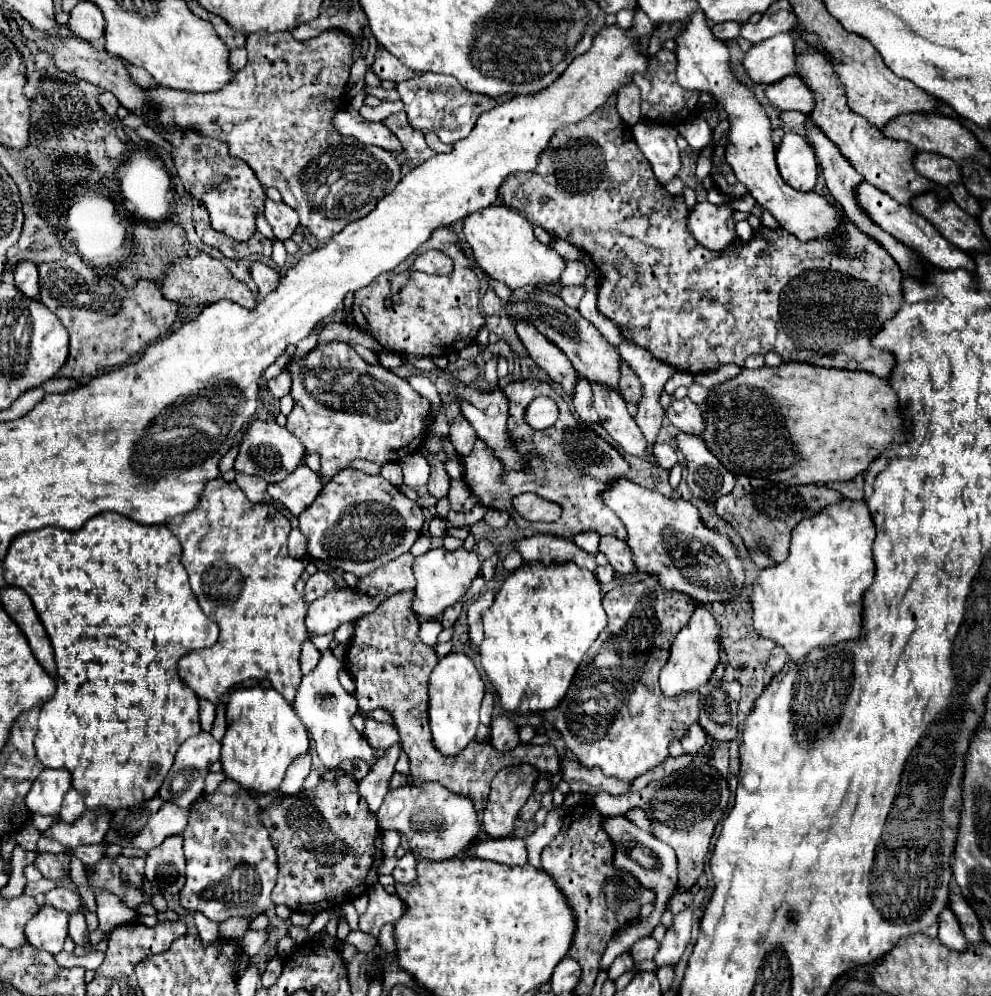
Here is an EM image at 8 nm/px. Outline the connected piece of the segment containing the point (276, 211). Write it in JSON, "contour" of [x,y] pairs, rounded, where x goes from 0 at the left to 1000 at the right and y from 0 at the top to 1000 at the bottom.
{"contour":[[[268,200],[266,205],[266,218],[272,224],[276,236],[287,244],[289,240],[295,240],[299,228],[301,228],[301,214],[295,212],[295,208],[289,208],[287,204]]]}

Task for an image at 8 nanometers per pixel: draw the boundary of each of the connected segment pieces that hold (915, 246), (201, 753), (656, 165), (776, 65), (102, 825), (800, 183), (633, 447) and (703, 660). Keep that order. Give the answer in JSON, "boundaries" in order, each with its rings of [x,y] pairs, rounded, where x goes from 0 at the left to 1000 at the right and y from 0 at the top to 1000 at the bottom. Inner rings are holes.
{"boundaries":[[[[868,184],[864,188],[864,204],[866,208],[876,216],[876,220],[880,220],[880,224],[884,224],[890,232],[898,234],[900,238],[908,240],[912,246],[916,246],[920,252],[924,252],[928,258],[932,258],[934,262],[938,262],[940,266],[959,272],[959,270],[967,270],[973,268],[977,272],[983,272],[983,262],[981,258],[977,258],[973,252],[969,252],[967,248],[963,248],[961,244],[957,244],[947,232],[945,228],[940,228],[930,216],[926,216],[924,212],[920,212],[914,206],[904,204],[902,200],[896,200],[896,196],[892,196],[890,192],[884,192],[884,188],[876,188],[876,184]]],[[[204,734],[202,738],[188,742],[178,756],[178,762],[176,762],[172,776],[168,778],[163,790],[159,792],[159,800],[163,800],[170,806],[176,806],[184,812],[192,812],[192,808],[206,796],[206,782],[212,774],[212,768],[216,764],[220,764],[220,760],[222,760],[222,746],[212,736]]],[[[648,119],[638,128],[638,136],[668,186],[684,176],[686,150],[682,146],[682,128]]],[[[787,33],[753,51],[749,65],[755,77],[765,85],[777,85],[791,75],[803,73],[803,53],[797,33]]],[[[87,814],[77,822],[75,826],[54,826],[48,830],[42,838],[59,844],[61,848],[69,852],[77,852],[81,848],[93,848],[93,846],[103,846],[105,838],[109,834],[109,814]]],[[[793,132],[787,146],[783,148],[783,164],[789,180],[805,192],[819,192],[823,186],[825,164],[815,142],[801,134]]],[[[595,383],[597,391],[597,403],[599,411],[605,417],[607,429],[614,433],[614,437],[632,453],[638,457],[650,459],[652,443],[648,441],[648,435],[640,423],[640,419],[634,415],[634,409],[626,397],[626,393],[616,391],[607,385]]],[[[704,607],[694,623],[694,628],[688,630],[688,634],[682,638],[678,650],[676,650],[676,660],[670,672],[666,674],[666,692],[670,694],[670,700],[678,702],[688,696],[698,696],[704,694],[708,688],[714,686],[718,674],[725,668],[725,642],[727,642],[727,630],[723,628],[720,619],[716,613],[708,607]]]]}

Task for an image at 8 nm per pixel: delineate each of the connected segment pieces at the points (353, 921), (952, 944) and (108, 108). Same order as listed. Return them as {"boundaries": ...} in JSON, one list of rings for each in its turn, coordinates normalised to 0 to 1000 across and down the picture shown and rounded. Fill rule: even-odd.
{"boundaries":[[[[349,905],[343,909],[348,922],[355,934],[361,933],[361,923],[362,919],[360,918],[357,909],[353,905]]],[[[953,911],[953,915],[949,915],[947,919],[947,943],[957,951],[957,953],[963,953],[963,955],[971,955],[975,953],[975,943],[965,927],[965,921],[961,919],[961,915],[957,915],[957,911]]],[[[103,93],[103,95],[99,97],[99,103],[101,103],[101,107],[103,107],[111,117],[117,117],[117,109],[121,107],[121,103],[117,103],[117,97],[115,97],[115,95]]]]}

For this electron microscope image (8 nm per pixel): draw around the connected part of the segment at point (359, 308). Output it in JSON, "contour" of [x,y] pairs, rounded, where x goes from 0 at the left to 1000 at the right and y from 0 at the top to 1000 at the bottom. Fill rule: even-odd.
{"contour":[[[454,230],[442,232],[440,238],[430,244],[430,250],[442,250],[450,254],[458,262],[458,272],[452,278],[416,272],[410,288],[406,288],[402,294],[394,290],[394,278],[383,278],[379,280],[379,284],[367,288],[367,292],[357,294],[355,318],[365,332],[373,334],[387,350],[394,350],[396,354],[452,358],[478,344],[484,328],[490,322],[488,314],[484,314],[484,284],[476,270],[476,264],[464,252],[464,246],[460,244],[460,238]],[[454,246],[460,248],[458,254],[452,254]],[[390,300],[396,300],[394,310],[387,308]]]}

